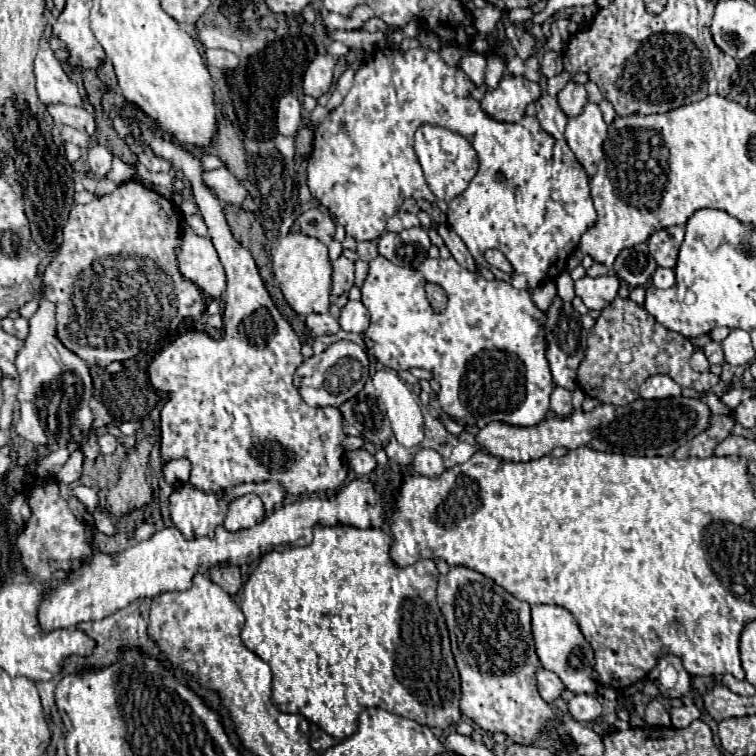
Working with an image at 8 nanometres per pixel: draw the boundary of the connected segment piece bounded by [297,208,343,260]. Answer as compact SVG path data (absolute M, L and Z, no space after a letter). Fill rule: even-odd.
M309 208L299 214L297 224L299 224L301 232L321 240L329 248L331 260L337 260L342 255L343 247L335 240L335 224L329 214L321 212L319 208Z

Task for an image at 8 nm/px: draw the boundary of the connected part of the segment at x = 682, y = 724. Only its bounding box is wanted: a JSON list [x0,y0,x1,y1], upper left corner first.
[669,702,699,728]

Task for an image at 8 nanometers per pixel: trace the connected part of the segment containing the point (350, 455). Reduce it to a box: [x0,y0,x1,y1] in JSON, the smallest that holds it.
[347,448,377,476]

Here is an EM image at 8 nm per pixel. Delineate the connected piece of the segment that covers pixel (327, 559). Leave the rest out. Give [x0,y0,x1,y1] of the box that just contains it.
[241,524,461,736]

